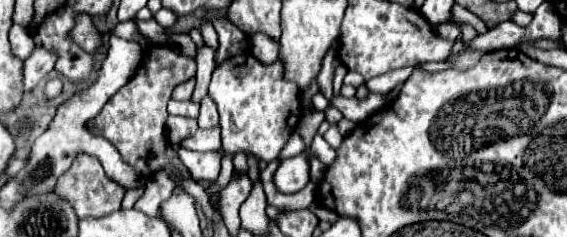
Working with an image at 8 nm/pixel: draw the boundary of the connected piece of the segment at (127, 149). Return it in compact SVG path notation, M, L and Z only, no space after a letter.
M151 46L147 56L143 56L139 70L129 80L129 84L119 88L107 100L107 104L101 108L101 112L95 118L87 120L87 124L85 124L87 132L91 132L93 136L107 138L117 148L123 162L129 164L145 180L149 180L159 170L165 170L175 184L191 180L191 182L197 182L199 186L203 186L203 190L209 190L215 184L215 180L213 182L193 180L193 176L189 176L189 170L181 164L177 150L173 148L173 144L167 140L167 134L165 134L167 100L171 98L171 92L177 84L181 84L193 76L195 76L193 58L181 54L177 48L173 50L171 46Z

